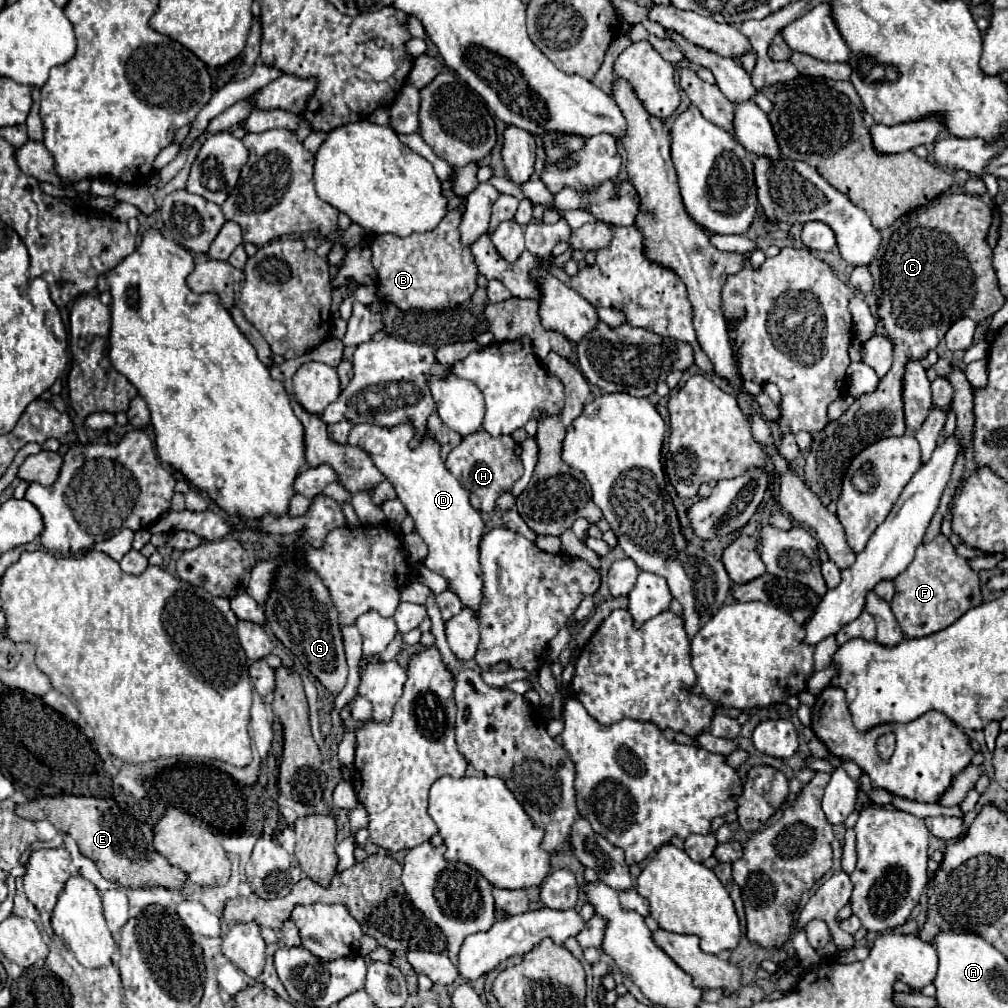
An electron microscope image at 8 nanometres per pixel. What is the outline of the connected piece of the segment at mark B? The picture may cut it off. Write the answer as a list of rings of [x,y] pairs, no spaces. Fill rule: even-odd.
[[[463,208],[451,210],[441,224],[427,234],[411,234],[407,238],[381,234],[371,240],[373,266],[379,272],[379,286],[385,302],[393,302],[401,310],[443,310],[471,298],[477,288],[477,266],[467,246],[459,242],[459,220]]]

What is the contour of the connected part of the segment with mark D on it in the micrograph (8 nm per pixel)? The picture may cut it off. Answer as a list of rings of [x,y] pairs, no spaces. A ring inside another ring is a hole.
[[[411,422],[395,426],[393,430],[381,430],[373,424],[355,424],[349,432],[349,444],[361,448],[373,460],[373,464],[393,484],[397,498],[415,520],[415,532],[429,548],[423,564],[429,570],[441,574],[447,580],[449,590],[459,596],[461,604],[479,616],[483,600],[483,572],[479,564],[479,542],[483,536],[481,514],[473,510],[469,504],[469,494],[465,494],[465,488],[445,468],[437,442],[425,436],[421,446],[411,450],[411,438]]]

